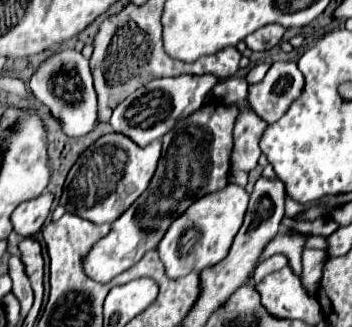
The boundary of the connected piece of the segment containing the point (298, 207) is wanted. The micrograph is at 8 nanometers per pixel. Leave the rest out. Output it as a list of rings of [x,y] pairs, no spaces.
[[[285,193],[285,215],[287,215],[287,217],[297,215],[299,211],[309,208],[310,206],[308,205],[309,204],[297,203],[295,199],[291,199],[291,195],[289,195],[289,193]]]

